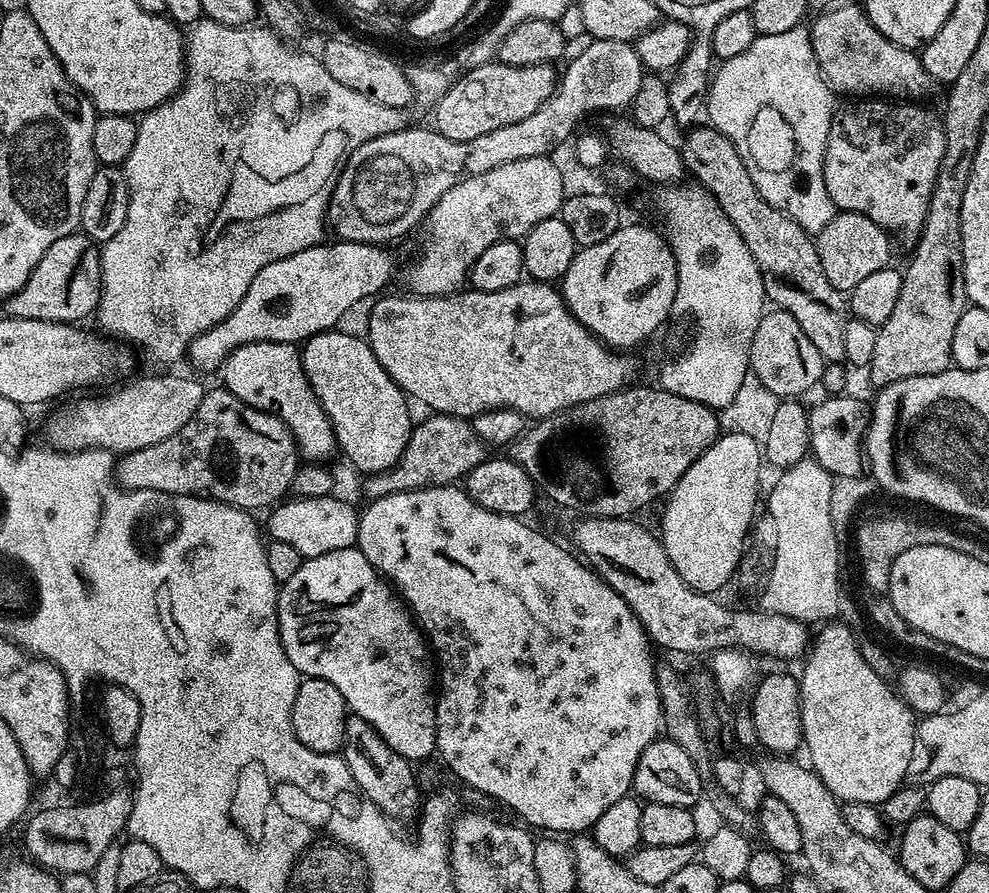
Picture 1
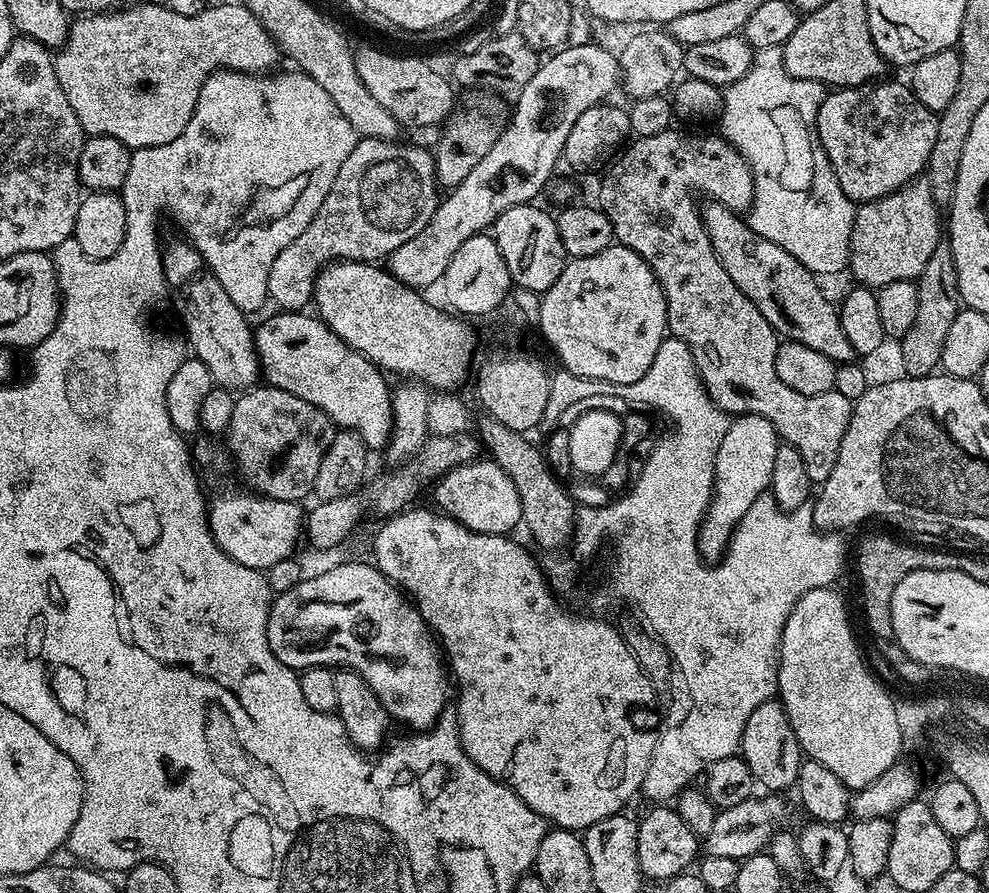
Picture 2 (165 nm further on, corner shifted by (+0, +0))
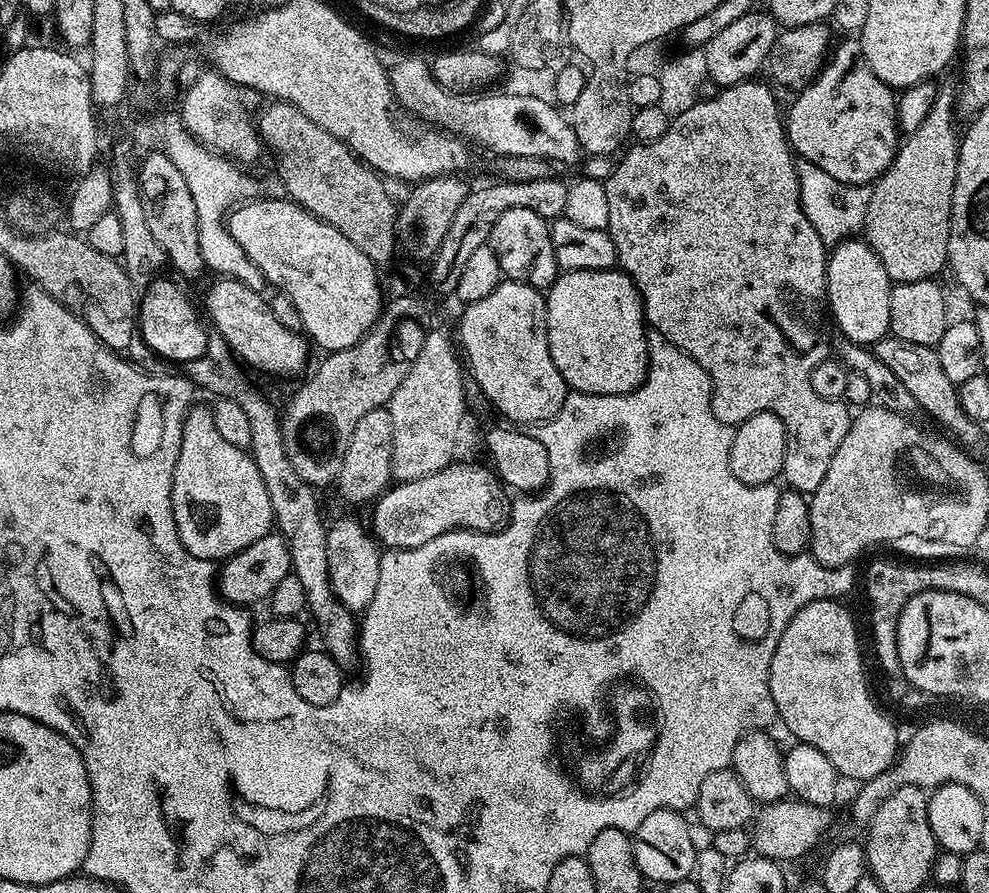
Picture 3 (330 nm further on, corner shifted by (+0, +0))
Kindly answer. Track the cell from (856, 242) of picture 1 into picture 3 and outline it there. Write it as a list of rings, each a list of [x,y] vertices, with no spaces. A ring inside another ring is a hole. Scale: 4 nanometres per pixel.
[[[941,87],[937,91],[934,106],[930,106],[930,114],[926,114],[926,119],[920,123],[918,130],[903,137],[888,171],[871,185],[872,197],[866,210],[862,236],[874,250],[874,254],[878,254],[882,266],[886,266],[886,274],[896,284],[922,282],[939,277],[939,272],[945,271],[948,263],[952,199],[961,142],[958,132],[956,136],[956,120],[958,121],[956,92]]]

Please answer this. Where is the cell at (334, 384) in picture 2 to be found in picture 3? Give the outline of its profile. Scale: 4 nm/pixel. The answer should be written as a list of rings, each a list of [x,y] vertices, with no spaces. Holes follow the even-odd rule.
[[[219,279],[209,286],[204,304],[212,319],[211,327],[221,332],[233,353],[248,368],[250,366],[260,372],[269,372],[272,376],[292,376],[302,371],[308,360],[309,341],[297,329],[282,326],[278,318],[274,318],[271,303],[267,299],[263,300],[257,289],[246,286],[241,280]]]

